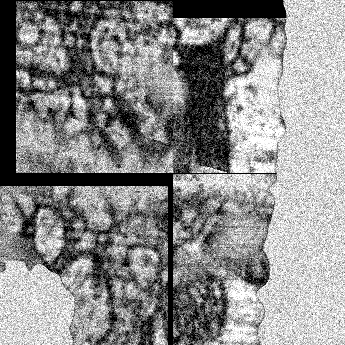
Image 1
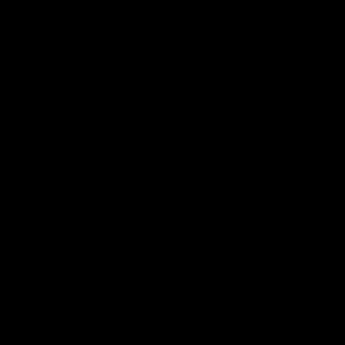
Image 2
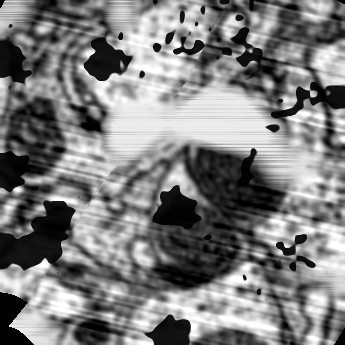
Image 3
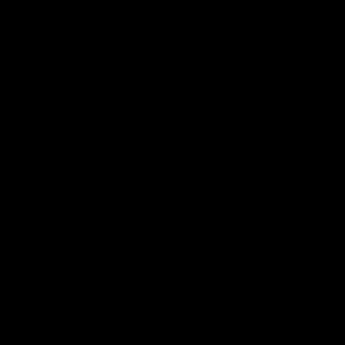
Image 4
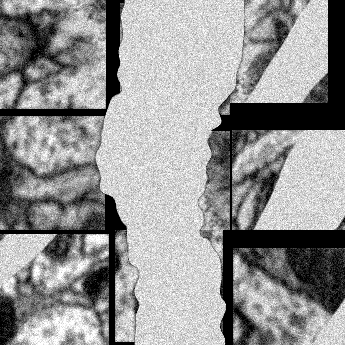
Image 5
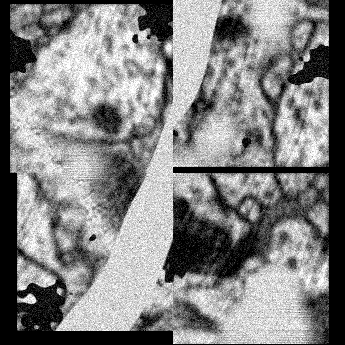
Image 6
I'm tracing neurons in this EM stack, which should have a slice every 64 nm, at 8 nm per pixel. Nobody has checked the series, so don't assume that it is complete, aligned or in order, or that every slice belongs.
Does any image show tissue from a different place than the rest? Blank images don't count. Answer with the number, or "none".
1

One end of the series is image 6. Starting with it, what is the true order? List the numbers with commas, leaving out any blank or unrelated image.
6, 3, 5

